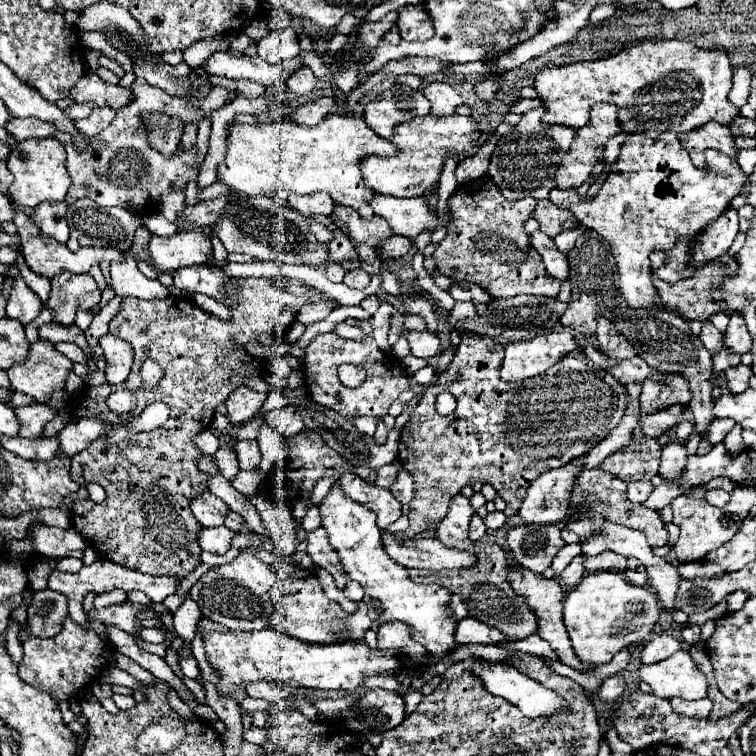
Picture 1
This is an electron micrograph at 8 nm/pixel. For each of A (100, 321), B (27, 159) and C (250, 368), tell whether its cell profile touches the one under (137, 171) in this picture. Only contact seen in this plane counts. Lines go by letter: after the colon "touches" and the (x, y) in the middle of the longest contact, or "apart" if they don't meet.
A: apart
B: touches (67, 173)
C: apart

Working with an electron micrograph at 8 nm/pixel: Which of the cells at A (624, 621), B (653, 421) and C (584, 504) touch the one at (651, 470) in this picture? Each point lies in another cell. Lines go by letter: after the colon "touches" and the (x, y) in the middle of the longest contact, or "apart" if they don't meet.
A: apart
B: touches (644, 431)
C: touches (612, 474)

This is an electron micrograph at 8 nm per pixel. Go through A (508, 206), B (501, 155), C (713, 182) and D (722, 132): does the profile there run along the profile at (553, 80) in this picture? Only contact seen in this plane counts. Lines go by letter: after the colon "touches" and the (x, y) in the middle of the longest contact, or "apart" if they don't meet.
A: apart
B: touches (553, 124)
C: touches (649, 136)
D: touches (704, 124)

